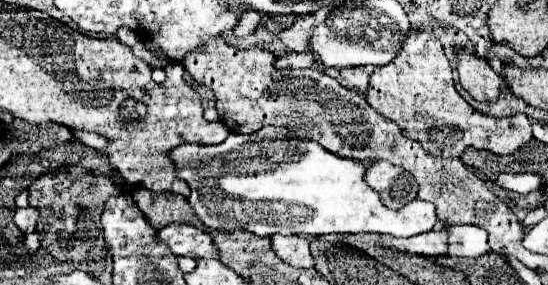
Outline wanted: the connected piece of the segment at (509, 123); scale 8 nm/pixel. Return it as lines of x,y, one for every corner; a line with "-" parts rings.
410,32
394,62
376,66
368,80
368,104
386,120
396,122
410,140
416,140
432,156
460,156
466,148
494,154
514,154
532,140
526,114
490,118
476,112
454,88
452,68
438,38
426,32

